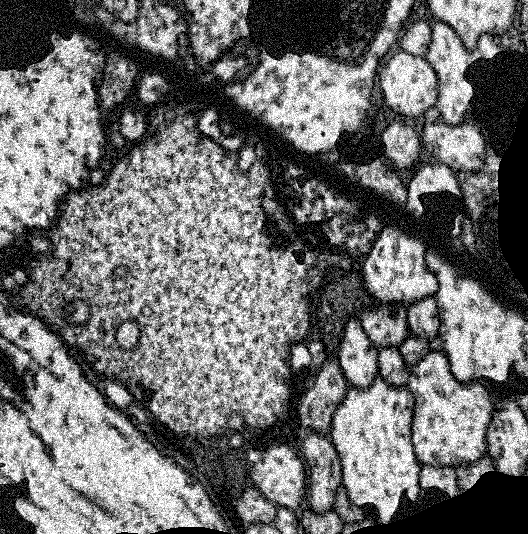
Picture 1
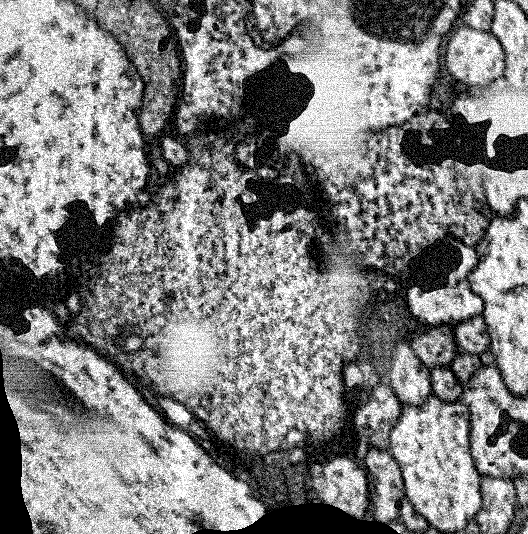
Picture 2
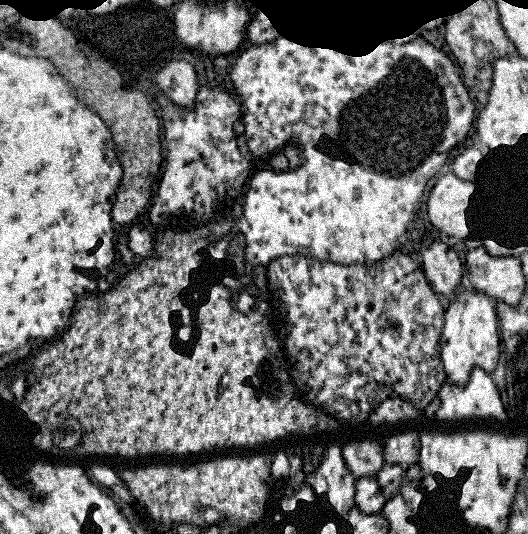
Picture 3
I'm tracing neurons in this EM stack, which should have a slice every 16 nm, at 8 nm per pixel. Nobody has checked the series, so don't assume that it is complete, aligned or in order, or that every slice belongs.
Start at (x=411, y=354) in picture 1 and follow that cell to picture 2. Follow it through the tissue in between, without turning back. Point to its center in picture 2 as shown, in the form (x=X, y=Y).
(x=465, y=366)

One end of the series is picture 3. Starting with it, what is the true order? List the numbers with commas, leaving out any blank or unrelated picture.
3, 2, 1

